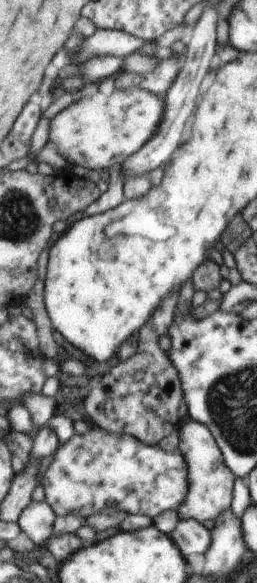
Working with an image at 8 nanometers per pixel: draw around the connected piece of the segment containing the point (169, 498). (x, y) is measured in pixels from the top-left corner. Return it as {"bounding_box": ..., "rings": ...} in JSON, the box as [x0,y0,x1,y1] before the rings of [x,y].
{"bounding_box":[40,426,189,519],"rings":[[[97,426],[82,435],[74,433],[56,448],[40,485],[44,501],[55,516],[84,517],[103,508],[118,508],[151,519],[163,510],[176,512],[189,490],[187,466],[179,450],[165,452],[156,445],[144,445],[129,435],[109,434]]]}

